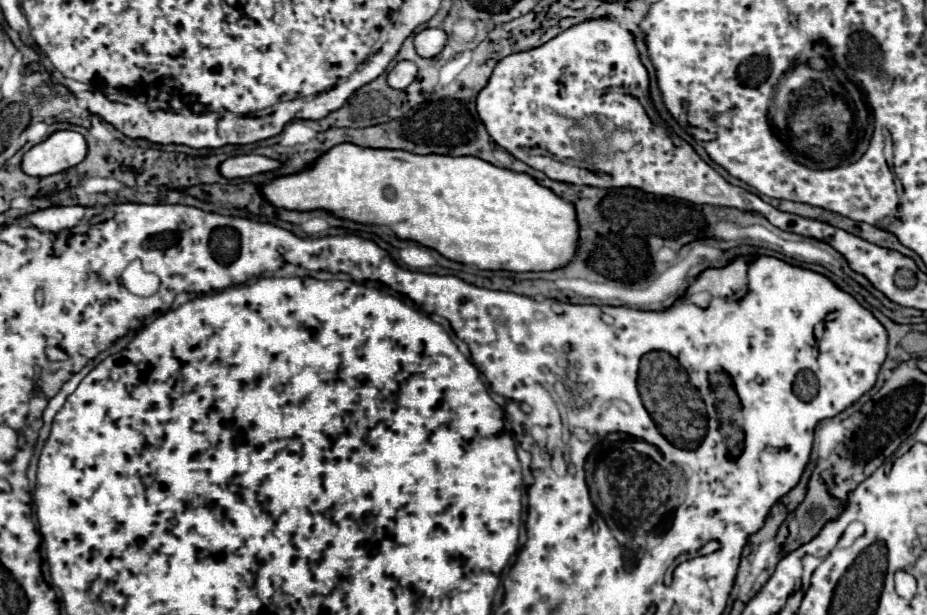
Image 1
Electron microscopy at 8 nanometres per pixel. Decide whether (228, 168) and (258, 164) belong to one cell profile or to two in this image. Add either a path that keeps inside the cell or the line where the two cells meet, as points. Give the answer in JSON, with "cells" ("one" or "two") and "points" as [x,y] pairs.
{"cells":"one","points":[[243,169]]}

